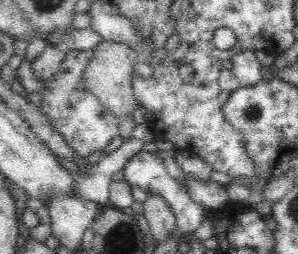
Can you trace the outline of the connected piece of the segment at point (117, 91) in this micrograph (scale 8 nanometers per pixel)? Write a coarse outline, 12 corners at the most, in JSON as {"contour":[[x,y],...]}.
{"contour":[[102,41],[93,49],[84,86],[116,119],[137,101],[131,77],[145,53]]}

